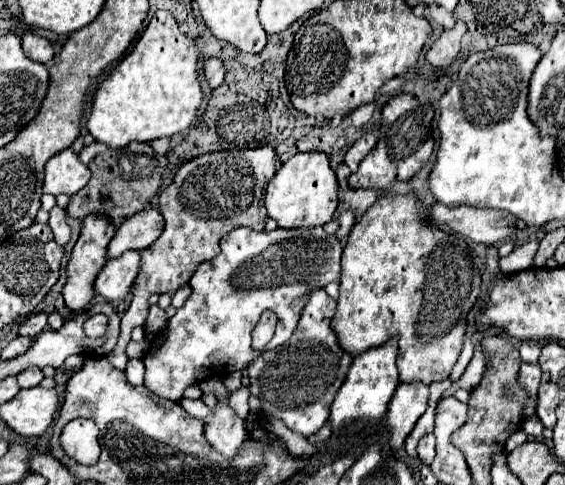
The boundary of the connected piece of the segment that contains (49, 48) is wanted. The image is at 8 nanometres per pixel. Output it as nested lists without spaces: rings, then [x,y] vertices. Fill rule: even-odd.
[[[27,33],[21,39],[23,39],[23,49],[25,49],[25,53],[27,53],[29,59],[45,63],[45,65],[53,61],[55,51],[53,51],[53,45],[51,45],[49,39],[33,35],[33,33]]]

